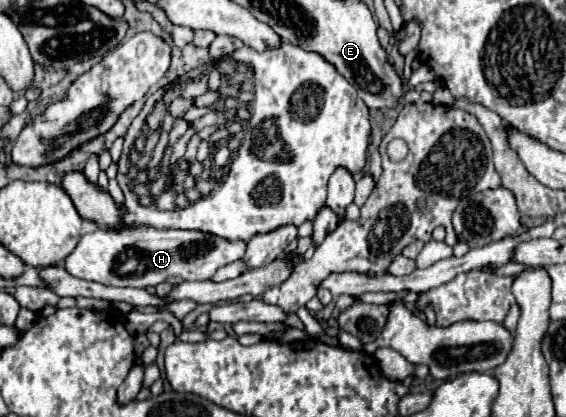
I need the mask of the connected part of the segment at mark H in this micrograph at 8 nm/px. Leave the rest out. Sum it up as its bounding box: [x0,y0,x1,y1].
[65,226,247,288]

